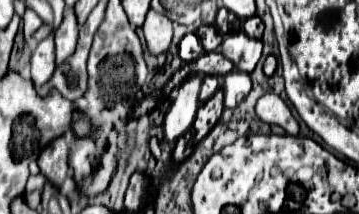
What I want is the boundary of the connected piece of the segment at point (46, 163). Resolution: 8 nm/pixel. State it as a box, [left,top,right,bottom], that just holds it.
[37,137,69,187]

